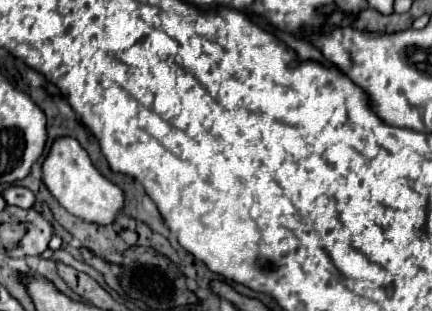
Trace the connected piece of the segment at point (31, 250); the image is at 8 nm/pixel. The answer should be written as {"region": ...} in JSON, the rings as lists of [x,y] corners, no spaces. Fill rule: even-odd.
{"region":[[[34,209],[22,211],[22,223],[26,223],[26,235],[22,239],[22,257],[40,255],[52,237],[52,225]]]}

